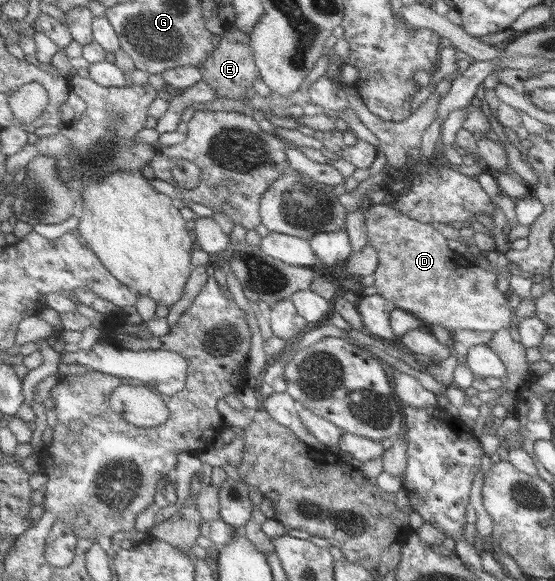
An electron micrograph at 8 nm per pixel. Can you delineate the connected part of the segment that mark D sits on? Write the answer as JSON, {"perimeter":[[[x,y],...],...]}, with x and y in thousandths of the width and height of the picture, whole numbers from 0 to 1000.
{"perimeter":[[[699,346],[690,351],[661,349],[656,363],[661,422],[681,434],[681,456],[674,470],[679,508],[703,518],[712,530],[748,542],[768,568],[778,566],[778,559],[800,563],[813,573],[831,566],[886,573],[905,565],[919,566],[924,537],[919,535],[914,508],[895,497],[892,466],[865,463],[854,451],[814,432],[804,420],[804,411],[786,394],[778,394],[775,386],[739,377],[710,356],[712,353]]]}

